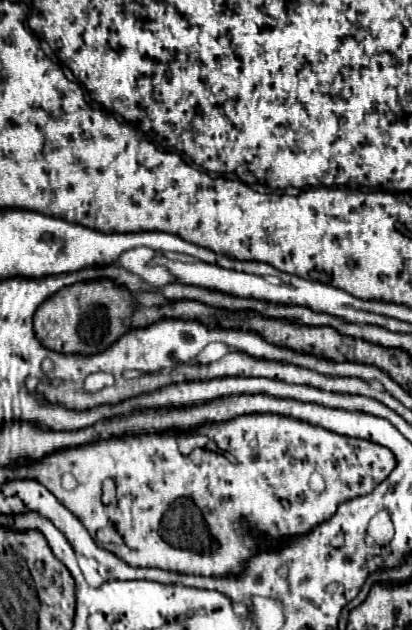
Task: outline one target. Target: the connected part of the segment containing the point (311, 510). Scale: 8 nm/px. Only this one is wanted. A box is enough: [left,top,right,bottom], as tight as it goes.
[20,414,396,576]

